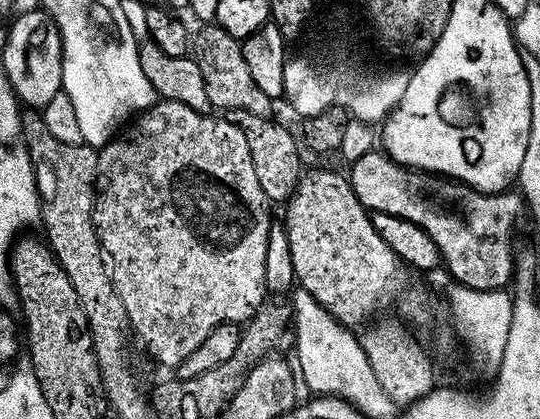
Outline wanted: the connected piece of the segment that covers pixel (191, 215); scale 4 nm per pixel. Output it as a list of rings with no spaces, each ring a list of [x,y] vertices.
[[[159,99],[151,108],[145,112],[133,117],[115,135],[114,139],[109,140],[103,148],[97,149],[98,153],[98,173],[94,179],[94,229],[96,230],[96,238],[100,242],[100,254],[104,258],[104,266],[108,270],[108,274],[112,278],[112,286],[116,290],[116,294],[120,298],[120,302],[124,302],[124,310],[126,317],[130,320],[130,328],[146,343],[146,348],[163,364],[164,367],[170,370],[177,369],[180,362],[184,362],[184,358],[188,358],[188,354],[192,354],[192,350],[196,350],[196,346],[200,346],[200,342],[204,342],[204,338],[208,338],[208,334],[212,334],[212,330],[221,324],[237,324],[251,320],[256,314],[256,310],[267,299],[266,283],[264,282],[264,258],[268,255],[268,234],[270,233],[270,225],[272,217],[270,217],[270,208],[272,209],[272,201],[264,194],[264,190],[260,190],[260,182],[256,179],[256,170],[252,167],[252,150],[248,150],[248,138],[244,138],[244,130],[240,130],[232,122],[228,122],[225,118],[218,120],[214,114],[197,112],[192,110],[192,106],[184,106],[184,102],[172,102],[171,100]]]

